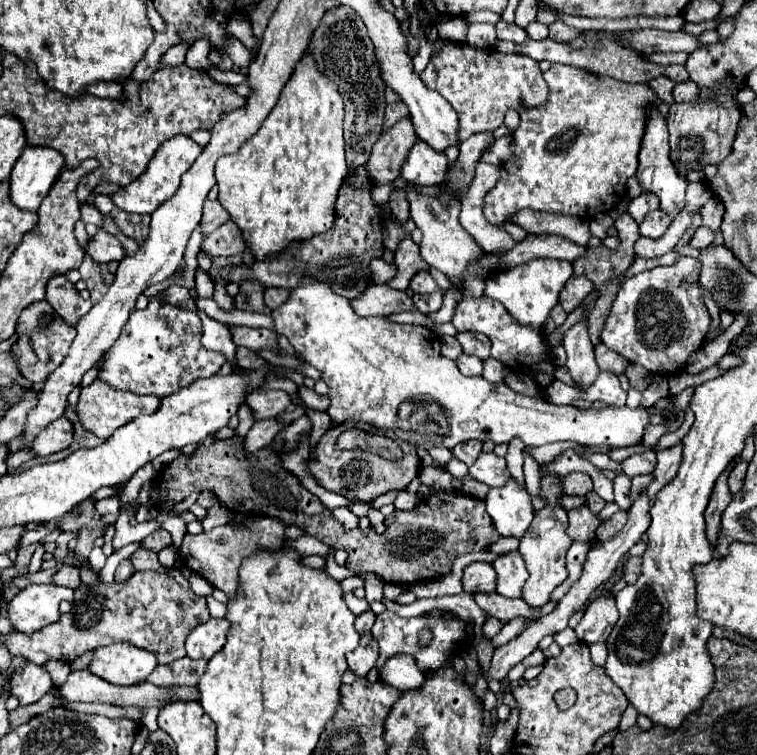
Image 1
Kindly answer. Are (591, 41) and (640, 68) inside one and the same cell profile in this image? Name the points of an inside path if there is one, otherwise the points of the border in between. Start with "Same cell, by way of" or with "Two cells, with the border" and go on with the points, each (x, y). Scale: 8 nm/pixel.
Same cell, by way of (625, 58)

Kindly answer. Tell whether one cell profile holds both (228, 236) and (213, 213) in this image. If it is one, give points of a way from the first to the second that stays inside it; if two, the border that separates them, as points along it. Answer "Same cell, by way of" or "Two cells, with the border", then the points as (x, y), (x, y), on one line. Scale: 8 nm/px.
Two cells, with the border (205, 236), (212, 233), (212, 231), (215, 231), (218, 227), (220, 227), (220, 225), (226, 223), (226, 221), (229, 221)

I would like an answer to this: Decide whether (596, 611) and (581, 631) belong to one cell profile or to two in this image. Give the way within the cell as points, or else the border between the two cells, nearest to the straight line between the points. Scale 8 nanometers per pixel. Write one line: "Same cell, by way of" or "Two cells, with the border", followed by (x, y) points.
Same cell, by way of (589, 621)

